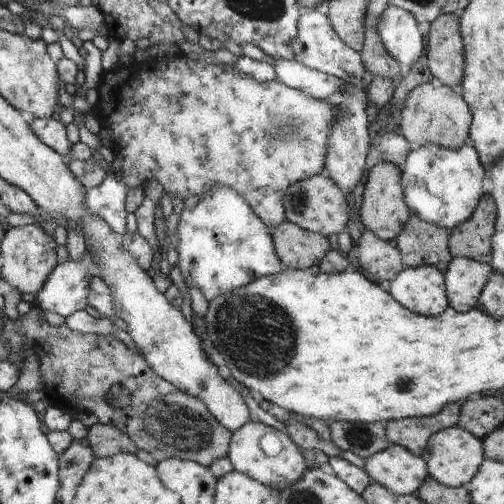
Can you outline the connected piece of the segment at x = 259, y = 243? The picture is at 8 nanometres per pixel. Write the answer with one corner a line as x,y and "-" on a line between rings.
216,186
210,198
180,212
177,224
178,268
187,286
203,292
212,302
224,292
238,290
256,278
280,274
285,266
274,250
272,231
254,214
241,194
228,186

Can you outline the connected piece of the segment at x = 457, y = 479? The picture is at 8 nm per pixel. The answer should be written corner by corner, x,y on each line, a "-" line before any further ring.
458,425
432,434
421,457
426,461
429,476
447,487
466,487
485,459
482,440

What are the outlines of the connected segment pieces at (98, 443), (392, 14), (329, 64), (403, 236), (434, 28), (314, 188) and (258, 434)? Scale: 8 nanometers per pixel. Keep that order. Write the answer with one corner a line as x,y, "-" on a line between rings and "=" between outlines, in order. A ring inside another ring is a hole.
96,423
87,428
87,439
94,448
96,457
111,457
116,453
134,454
137,452
135,443
126,432
115,426
=
389,6
382,13
377,30
384,48
398,62
401,74
407,75
424,50
423,32
417,20
402,8
=
299,7
300,16
297,24
297,35
292,43
294,61
308,66
308,68
322,71
344,80
346,84
358,87
362,84
362,75
365,72
364,64
359,52
352,50
345,42
338,38
338,34
332,28
328,17
316,9
=
411,215
393,243
397,245
405,267
408,267
408,262
420,266
432,264
444,275
453,258
449,251
449,238
448,229
-
412,252
420,262
412,260
=
441,14
428,28
428,70
434,76
434,82
455,88
464,78
465,50
459,29
459,18
452,14
=
317,174
288,186
283,198
286,221
313,233
329,237
346,230
348,212
343,190
330,178
=
255,420
248,421
242,428
232,432
227,457
231,460
234,470
248,475
264,486
273,487
281,492
298,482
307,468
299,446
288,436
286,431
279,431
-
268,432
276,434
283,444
282,450
277,456
266,455
260,446
262,437

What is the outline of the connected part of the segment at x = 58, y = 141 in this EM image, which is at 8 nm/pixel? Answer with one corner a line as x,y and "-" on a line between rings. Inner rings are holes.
31,116
29,123
35,134
52,147
52,150
58,151
67,162
71,160
72,144
66,136
66,126
58,118
39,119

